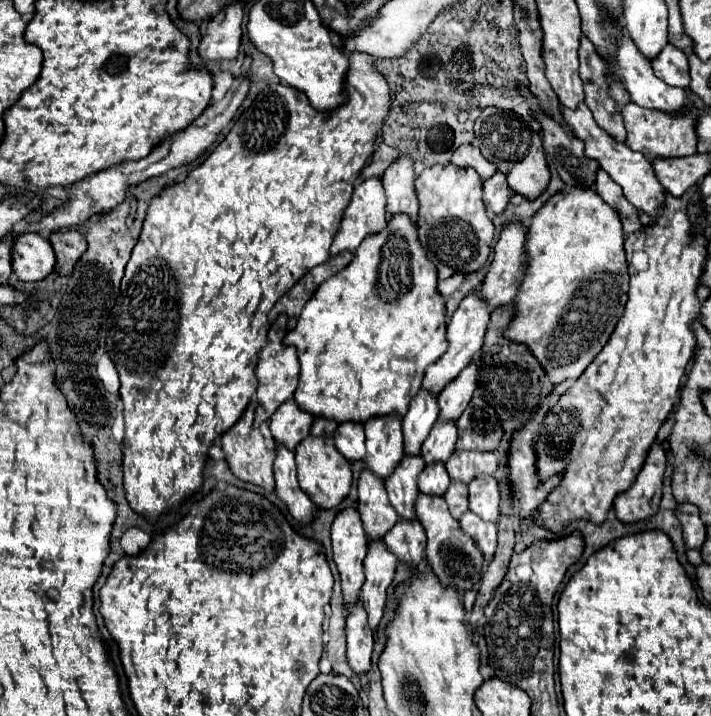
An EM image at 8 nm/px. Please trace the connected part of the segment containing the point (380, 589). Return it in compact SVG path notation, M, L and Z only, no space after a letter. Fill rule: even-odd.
M376 540L368 544L368 554L364 558L364 572L366 582L360 592L362 606L368 614L368 626L376 634L378 624L384 616L386 600L388 600L388 588L394 582L396 572L396 558L384 548L382 540Z

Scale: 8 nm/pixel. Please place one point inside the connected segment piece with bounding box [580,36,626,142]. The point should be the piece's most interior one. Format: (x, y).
(606, 114)

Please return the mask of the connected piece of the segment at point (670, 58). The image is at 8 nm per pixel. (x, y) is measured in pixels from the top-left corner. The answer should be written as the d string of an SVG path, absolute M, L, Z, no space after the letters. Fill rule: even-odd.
M666 44L660 56L652 62L654 74L664 80L668 86L678 86L678 88L688 88L690 86L690 70L688 70L688 58L686 54L672 46Z

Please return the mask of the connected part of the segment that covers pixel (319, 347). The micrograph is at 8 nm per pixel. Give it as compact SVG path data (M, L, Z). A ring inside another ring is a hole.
M392 216L384 232L368 236L348 268L320 284L316 296L304 306L300 322L284 338L286 346L296 348L300 360L300 380L294 392L298 408L338 424L364 424L378 416L404 418L410 400L420 390L424 368L434 364L448 348L444 298L436 292L436 284L436 268L426 260L418 242L418 226L408 216Z

